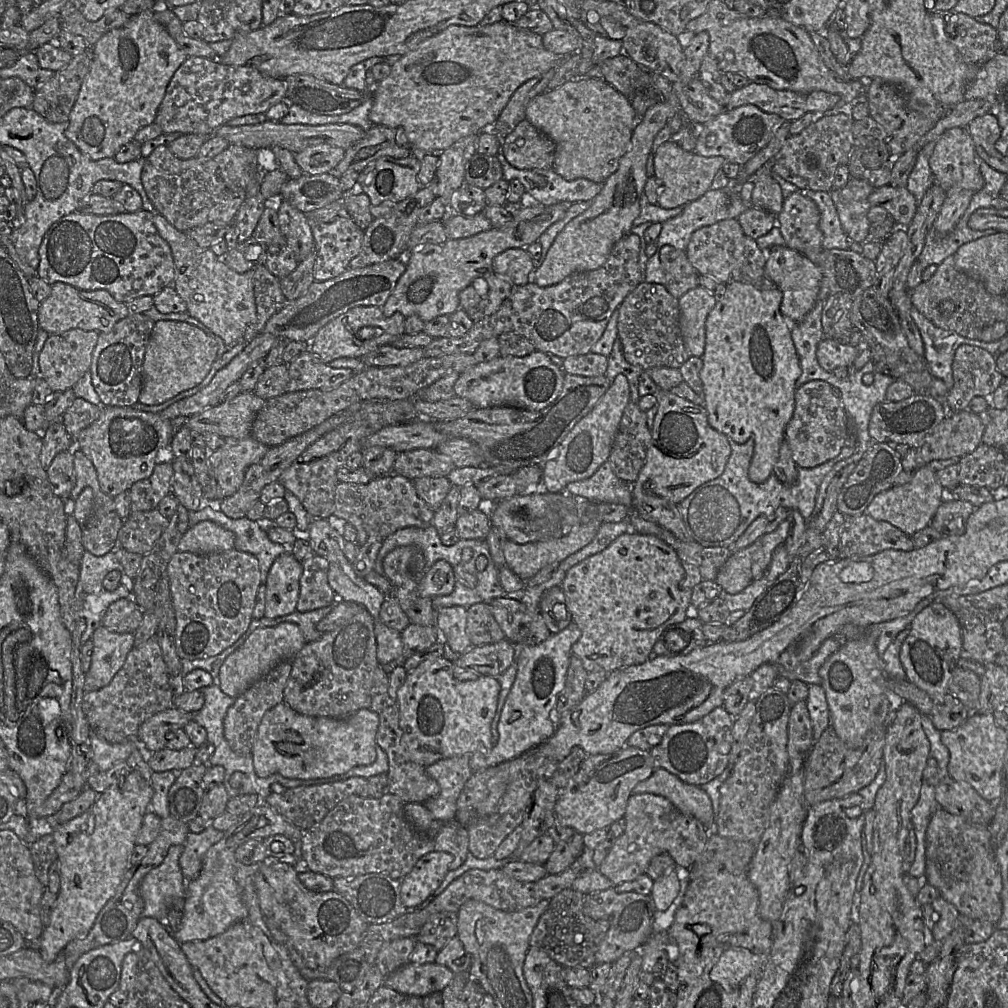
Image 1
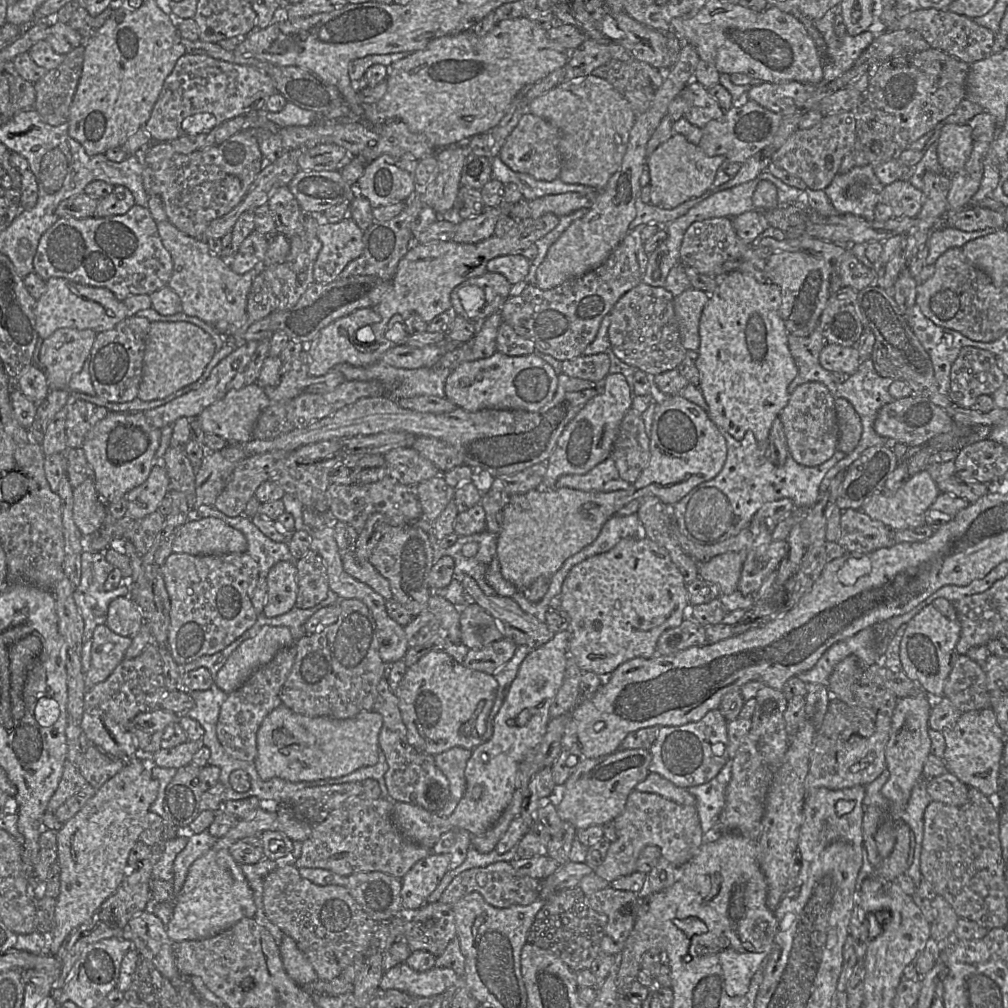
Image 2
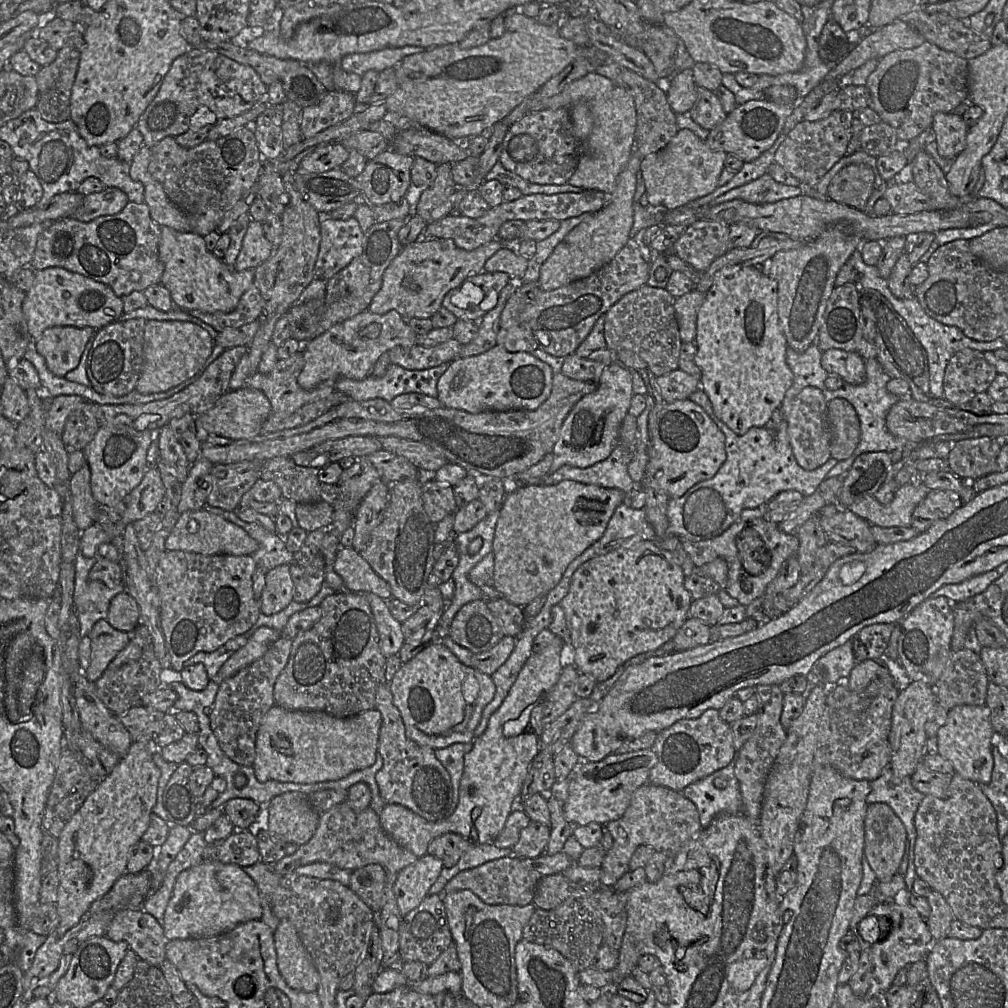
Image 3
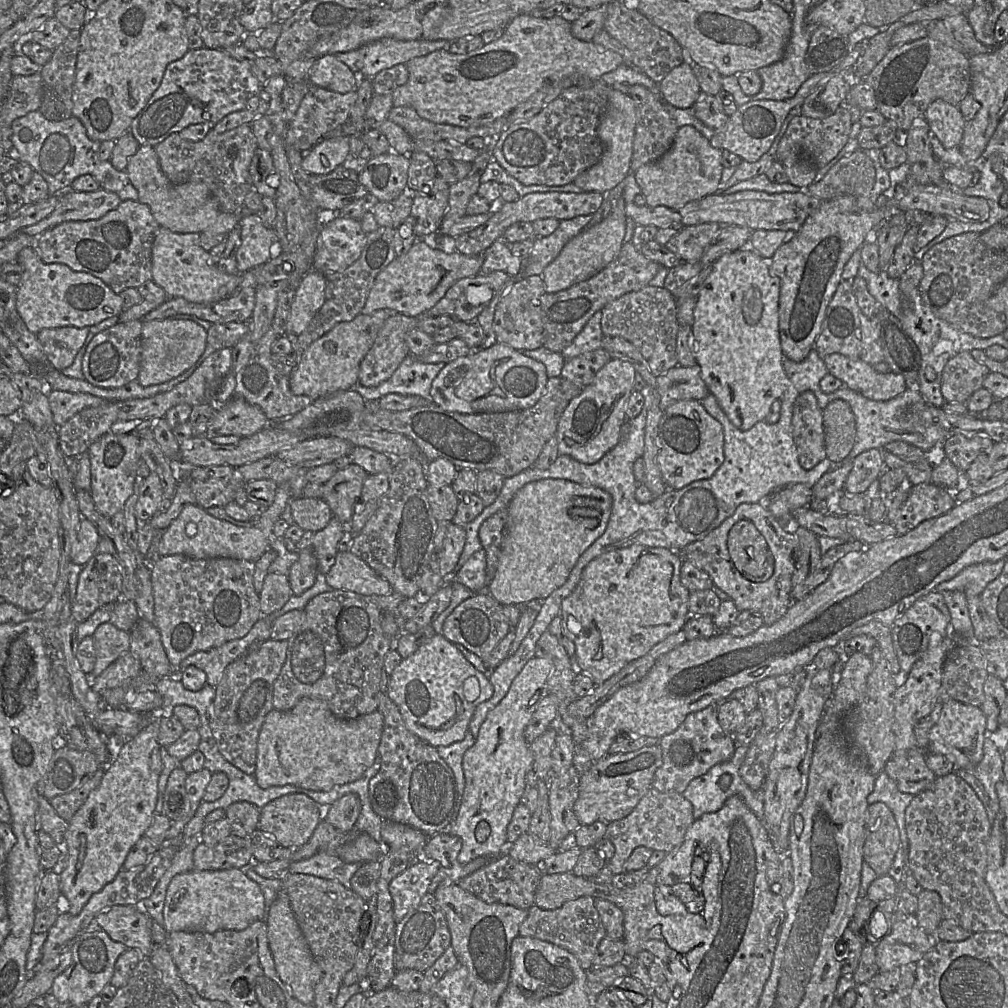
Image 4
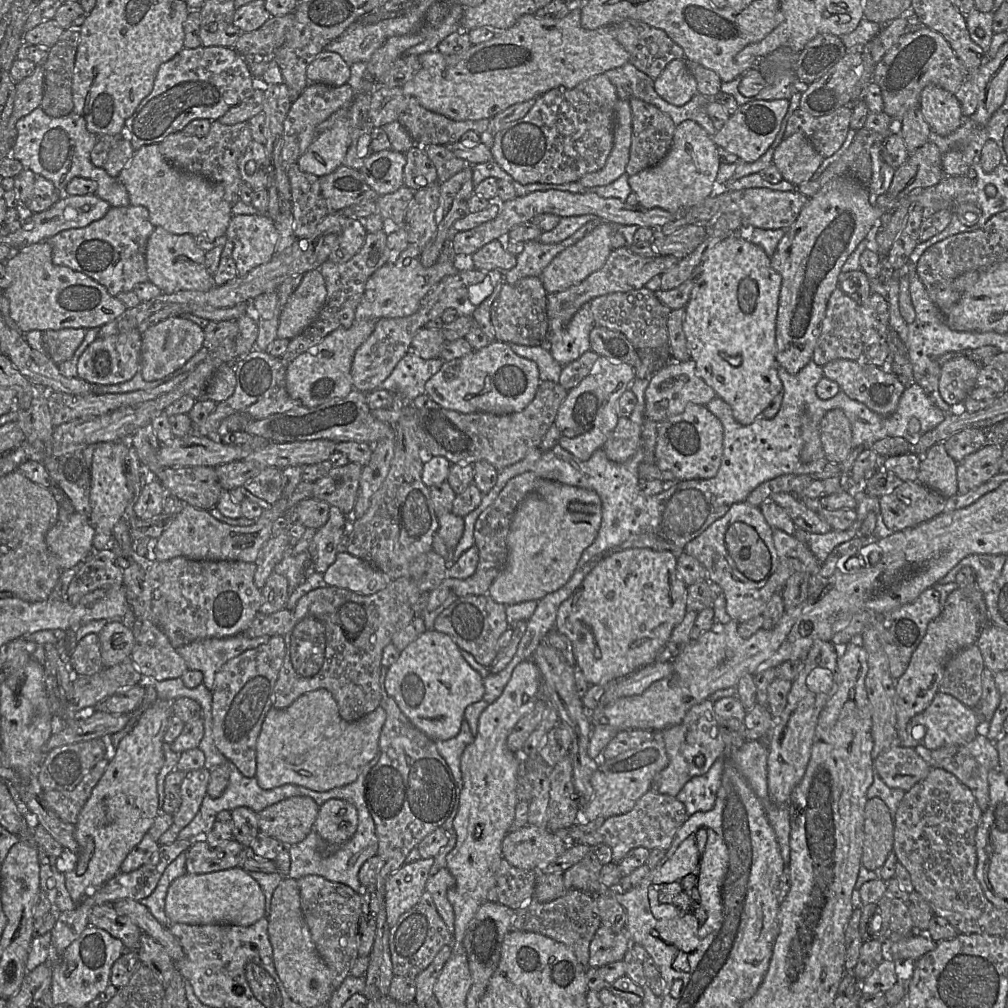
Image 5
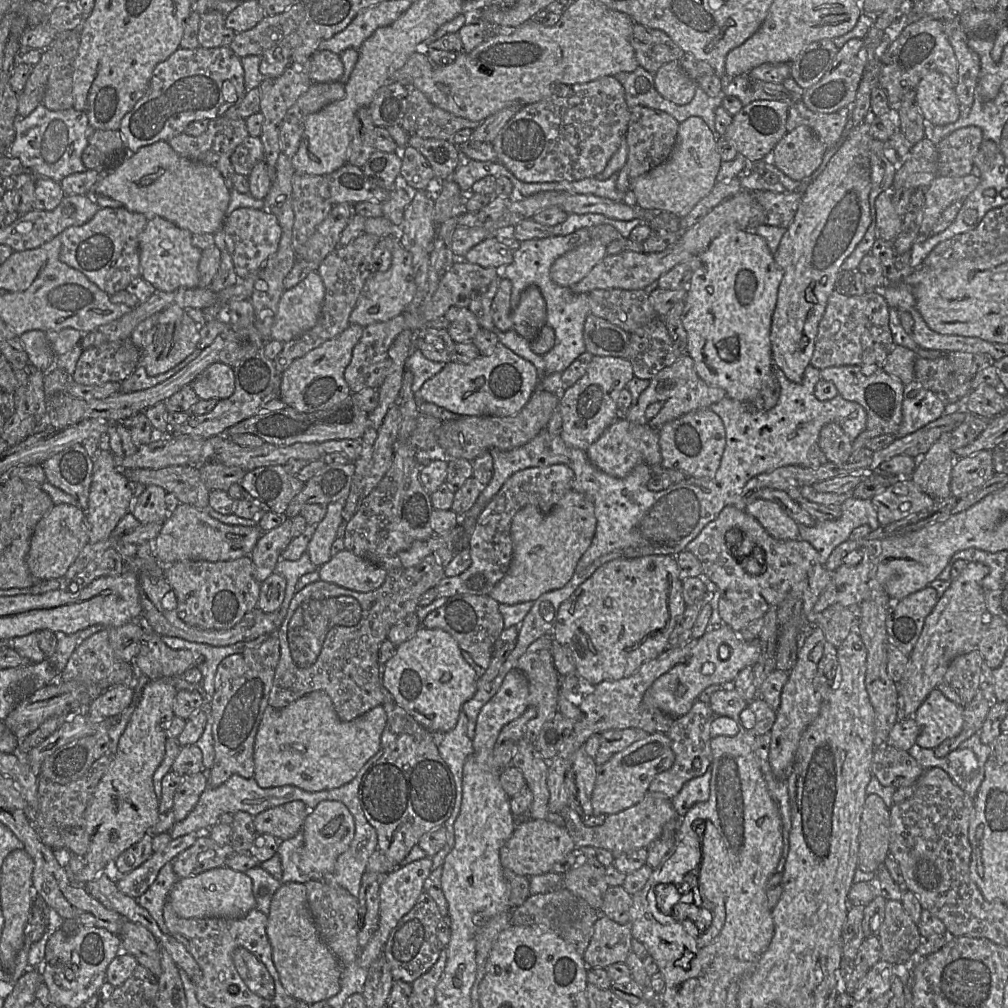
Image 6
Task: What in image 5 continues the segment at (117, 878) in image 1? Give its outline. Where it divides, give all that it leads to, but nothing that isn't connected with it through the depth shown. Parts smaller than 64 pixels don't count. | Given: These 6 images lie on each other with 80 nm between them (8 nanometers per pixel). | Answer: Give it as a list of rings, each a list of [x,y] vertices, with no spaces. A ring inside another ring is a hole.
[[[157,699],[140,717],[135,727],[119,743],[115,757],[109,762],[103,776],[81,809],[75,824],[75,839],[79,846],[74,869],[64,874],[66,889],[74,903],[79,904],[91,890],[102,887],[120,873],[120,867],[129,852],[142,838],[160,813],[158,808],[157,776],[164,764],[164,734],[172,715],[172,702]]]

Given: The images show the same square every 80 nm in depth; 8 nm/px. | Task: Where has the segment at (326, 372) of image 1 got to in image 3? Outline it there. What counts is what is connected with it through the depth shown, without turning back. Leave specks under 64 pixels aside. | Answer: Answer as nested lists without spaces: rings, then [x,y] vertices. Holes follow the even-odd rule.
[[[303,349],[286,359],[279,359],[268,374],[251,373],[244,387],[262,391],[275,413],[292,413],[305,404],[328,397],[335,391],[335,381],[325,381],[313,389],[305,390],[297,382],[304,367]]]

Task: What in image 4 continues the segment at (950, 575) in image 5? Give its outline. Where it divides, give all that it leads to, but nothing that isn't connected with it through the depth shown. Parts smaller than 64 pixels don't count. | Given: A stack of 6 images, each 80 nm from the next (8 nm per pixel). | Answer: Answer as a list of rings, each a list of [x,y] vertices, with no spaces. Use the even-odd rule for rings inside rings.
[[[1006,559],[996,562],[982,562],[964,568],[954,578],[940,583],[934,591],[961,591],[971,589],[973,594],[981,595],[987,585],[1002,572]]]

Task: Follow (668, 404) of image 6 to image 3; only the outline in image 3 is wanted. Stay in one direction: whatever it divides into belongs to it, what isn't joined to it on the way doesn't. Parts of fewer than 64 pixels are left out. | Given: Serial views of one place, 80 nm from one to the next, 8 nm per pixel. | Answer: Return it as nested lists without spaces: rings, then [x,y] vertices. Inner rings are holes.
[[[681,369],[656,377],[656,383],[665,403],[688,399],[700,388],[700,376],[688,374]]]

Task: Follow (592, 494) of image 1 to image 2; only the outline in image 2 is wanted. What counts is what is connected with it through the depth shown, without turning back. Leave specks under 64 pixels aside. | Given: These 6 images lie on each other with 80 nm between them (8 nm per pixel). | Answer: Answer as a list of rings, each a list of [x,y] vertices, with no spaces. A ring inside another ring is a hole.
[[[611,455],[585,474],[563,475],[556,482],[556,488],[565,487],[585,492],[625,490],[630,485],[620,477]]]

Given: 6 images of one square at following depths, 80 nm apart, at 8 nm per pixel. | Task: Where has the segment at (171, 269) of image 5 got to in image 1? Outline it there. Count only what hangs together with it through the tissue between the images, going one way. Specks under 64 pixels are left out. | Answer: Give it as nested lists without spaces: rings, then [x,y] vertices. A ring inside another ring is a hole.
[[[155,214],[159,235],[169,244],[175,265],[172,286],[187,305],[187,313],[202,322],[224,343],[234,346],[243,341],[247,327],[257,318],[253,279],[255,269],[245,273],[232,270],[210,248],[201,248],[185,232],[171,225],[162,214]]]

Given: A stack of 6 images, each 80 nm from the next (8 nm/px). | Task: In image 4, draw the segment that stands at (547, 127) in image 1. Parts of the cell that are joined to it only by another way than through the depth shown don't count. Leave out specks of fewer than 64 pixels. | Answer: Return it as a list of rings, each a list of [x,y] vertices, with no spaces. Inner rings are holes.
[[[610,89],[608,106],[602,114],[597,127],[597,135],[603,145],[603,154],[594,166],[580,173],[573,184],[584,192],[607,193],[620,184],[630,172],[633,143],[636,128],[636,111],[633,99],[629,94]]]

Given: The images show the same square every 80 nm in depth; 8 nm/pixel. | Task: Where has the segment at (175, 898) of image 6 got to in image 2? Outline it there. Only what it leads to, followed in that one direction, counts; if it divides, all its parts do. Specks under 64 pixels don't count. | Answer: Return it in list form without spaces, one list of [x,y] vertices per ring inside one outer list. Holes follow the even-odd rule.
[[[262,805],[246,819],[239,820],[223,837],[217,840],[210,850],[192,864],[184,885],[176,896],[173,916],[166,927],[166,932],[170,940],[179,942],[211,938],[231,928],[241,919],[253,918],[255,916],[257,908],[252,890],[242,872],[241,866],[232,857],[230,848],[234,843],[243,838],[251,836],[260,837],[267,830],[276,831],[276,821],[277,813],[275,806]]]

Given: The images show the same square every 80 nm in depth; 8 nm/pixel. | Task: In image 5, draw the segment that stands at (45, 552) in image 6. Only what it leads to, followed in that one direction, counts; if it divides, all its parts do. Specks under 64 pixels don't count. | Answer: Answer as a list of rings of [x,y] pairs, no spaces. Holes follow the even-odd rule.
[[[66,496],[59,505],[58,521],[47,532],[45,540],[63,571],[81,564],[91,555],[94,535],[89,519],[76,512]]]

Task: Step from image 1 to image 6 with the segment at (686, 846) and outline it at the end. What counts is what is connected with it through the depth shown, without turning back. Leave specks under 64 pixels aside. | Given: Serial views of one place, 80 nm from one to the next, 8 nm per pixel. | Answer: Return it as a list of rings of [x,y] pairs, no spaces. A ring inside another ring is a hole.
[[[650,791],[633,807],[617,814],[606,815],[605,822],[600,826],[587,827],[584,825],[581,817],[568,806],[561,811],[560,815],[564,820],[564,827],[576,847],[606,849],[614,858],[632,850],[647,848],[663,835],[664,827],[667,824],[680,820],[671,799],[663,794]]]

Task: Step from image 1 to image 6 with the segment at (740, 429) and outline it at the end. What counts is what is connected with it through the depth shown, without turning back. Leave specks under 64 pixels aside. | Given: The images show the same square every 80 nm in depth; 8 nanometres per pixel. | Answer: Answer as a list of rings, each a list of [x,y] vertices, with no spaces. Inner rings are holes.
[[[727,227],[709,247],[700,255],[701,265],[694,272],[687,296],[684,301],[684,309],[681,316],[683,327],[687,333],[686,354],[695,363],[698,376],[711,386],[720,387],[725,390],[726,395],[743,403],[753,404],[758,401],[762,388],[773,379],[773,359],[771,353],[770,330],[772,316],[777,303],[778,288],[783,278],[783,270],[775,263],[774,255],[771,253],[766,240],[756,233],[741,230],[735,227]]]

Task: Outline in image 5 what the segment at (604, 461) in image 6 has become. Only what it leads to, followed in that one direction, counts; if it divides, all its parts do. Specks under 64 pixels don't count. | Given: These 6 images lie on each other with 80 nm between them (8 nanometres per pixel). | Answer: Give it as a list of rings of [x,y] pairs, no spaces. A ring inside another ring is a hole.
[[[619,417],[615,429],[601,449],[609,460],[623,463],[641,447],[641,431],[642,426],[629,417]]]

